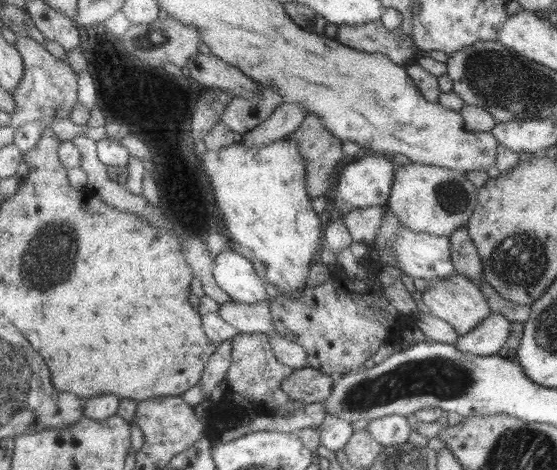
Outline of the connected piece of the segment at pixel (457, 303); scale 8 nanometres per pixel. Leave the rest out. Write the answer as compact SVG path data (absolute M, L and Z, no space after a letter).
M455 273L447 279L431 279L422 292L423 303L429 308L429 314L438 317L453 326L458 335L469 333L491 313L487 298L473 280Z

